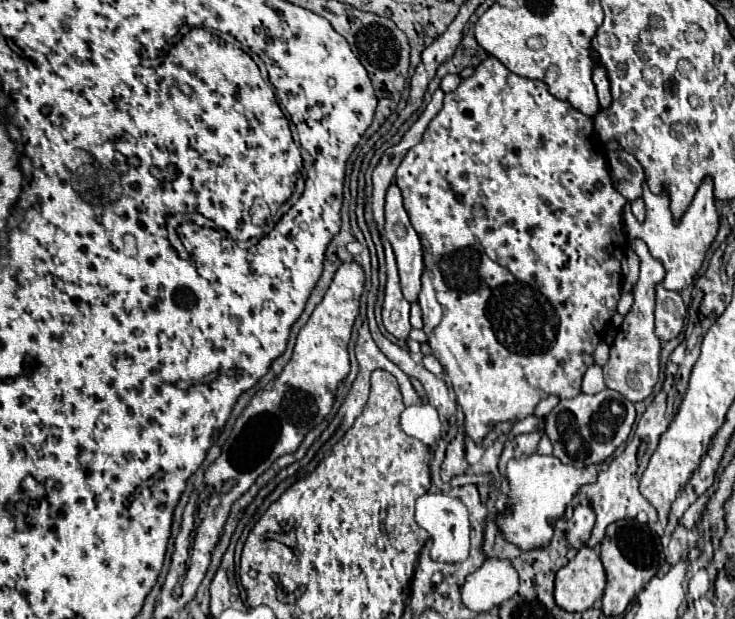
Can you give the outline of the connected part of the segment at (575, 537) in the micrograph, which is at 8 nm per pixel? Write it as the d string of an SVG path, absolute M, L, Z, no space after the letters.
M578 504L574 508L574 516L570 518L568 522L568 528L566 528L566 540L572 548L582 548L586 544L586 540L590 538L590 532L592 532L592 526L594 526L594 510L588 506L588 504Z

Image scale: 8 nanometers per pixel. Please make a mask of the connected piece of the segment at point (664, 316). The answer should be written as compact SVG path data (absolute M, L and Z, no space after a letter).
M656 286L654 316L656 316L656 334L662 342L674 340L683 331L687 315L687 306L682 302L678 292L670 292Z

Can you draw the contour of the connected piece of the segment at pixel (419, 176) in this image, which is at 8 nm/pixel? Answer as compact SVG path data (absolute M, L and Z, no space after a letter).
M488 56L484 62L480 62L480 66L476 66L470 78L462 80L454 92L444 96L444 106L426 128L424 138L408 150L402 164L398 166L396 184L402 190L404 208L422 240L424 250L426 268L422 274L422 290L418 298L424 316L424 332L428 336L432 354L446 368L456 400L464 412L466 436L472 438L474 444L482 444L484 436L498 422L514 422L520 420L518 416L530 416L536 404L550 394L556 394L560 398L578 396L580 380L586 368L592 364L592 352L596 344L604 340L604 332L608 330L610 320L616 314L622 278L620 260L628 244L622 224L622 214L628 200L612 186L604 148L598 140L594 140L592 118L578 112L570 102L552 96L542 80L522 78L510 72L498 58Z

